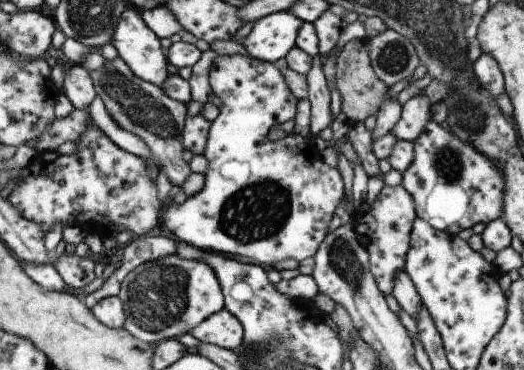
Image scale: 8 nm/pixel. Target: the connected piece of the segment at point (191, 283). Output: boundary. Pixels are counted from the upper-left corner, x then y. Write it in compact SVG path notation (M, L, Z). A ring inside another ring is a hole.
M177 253L144 262L131 270L121 284L118 297L125 311L124 329L147 343L177 339L225 308L224 296L211 266L199 259L179 257Z

